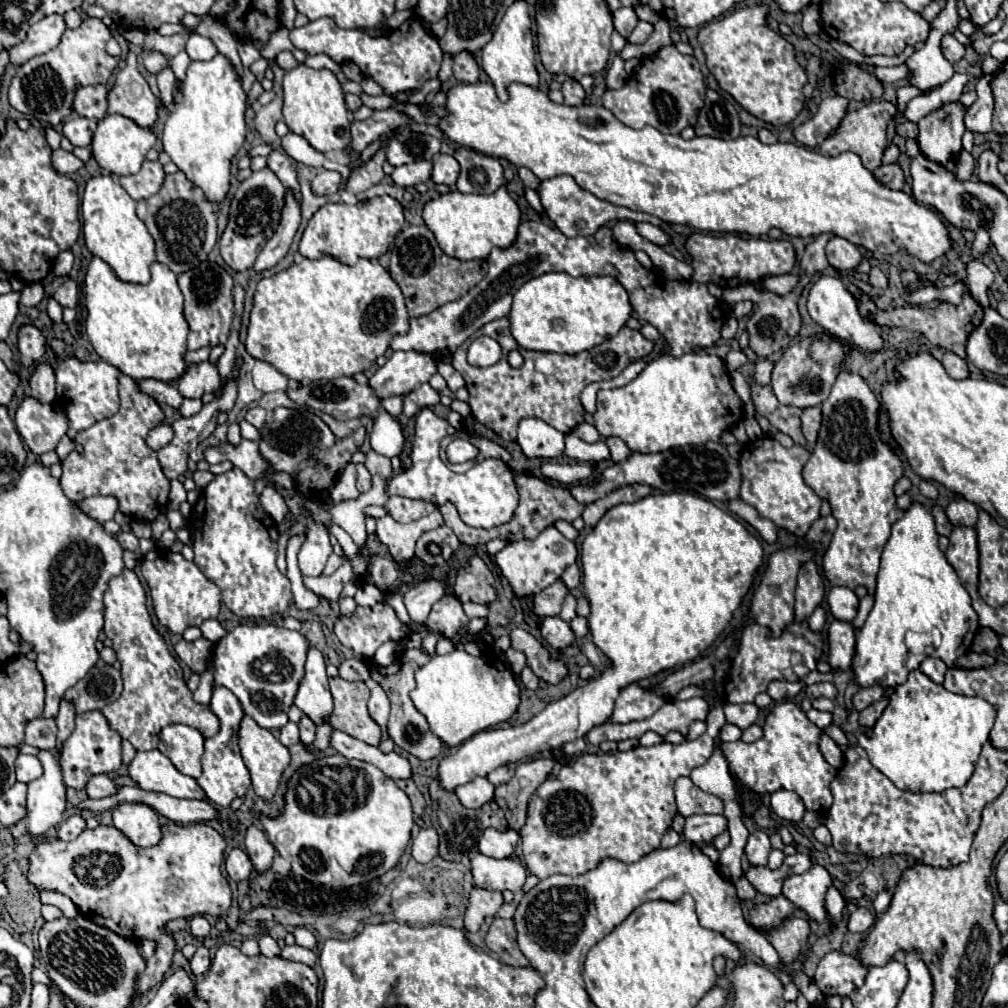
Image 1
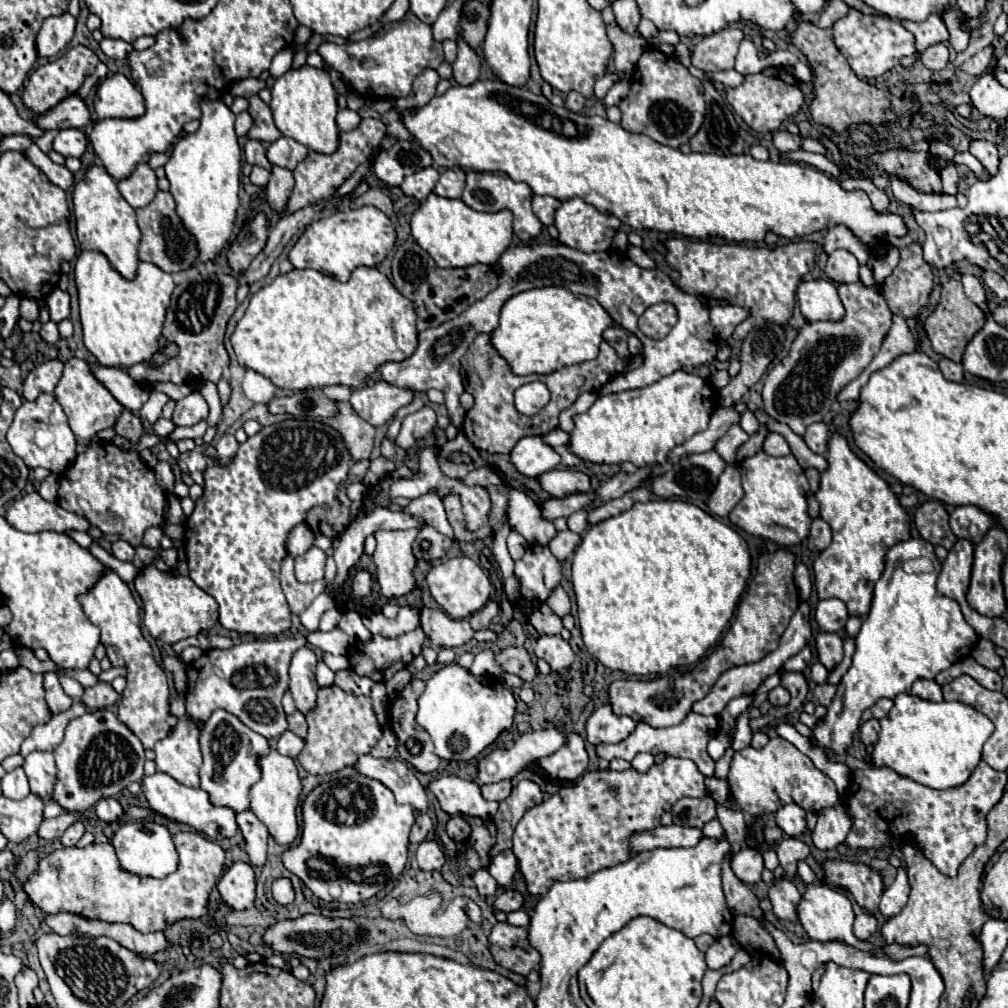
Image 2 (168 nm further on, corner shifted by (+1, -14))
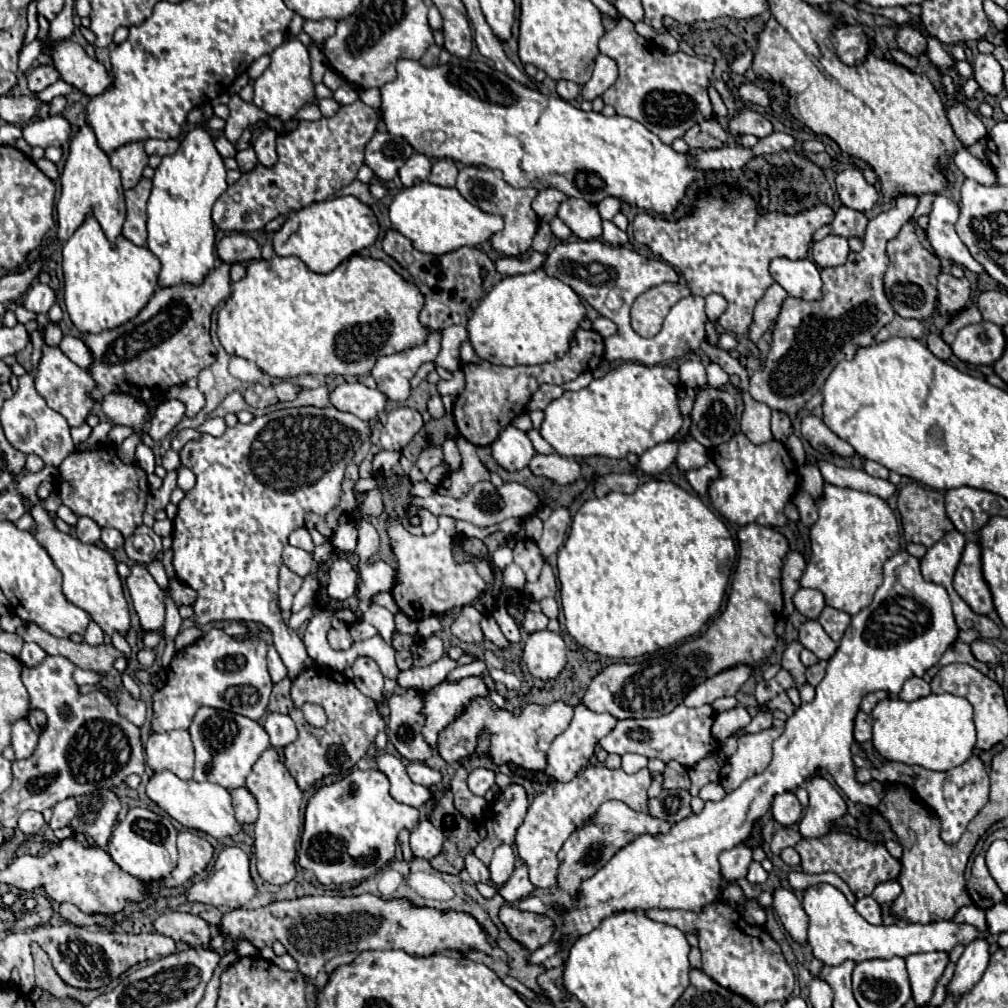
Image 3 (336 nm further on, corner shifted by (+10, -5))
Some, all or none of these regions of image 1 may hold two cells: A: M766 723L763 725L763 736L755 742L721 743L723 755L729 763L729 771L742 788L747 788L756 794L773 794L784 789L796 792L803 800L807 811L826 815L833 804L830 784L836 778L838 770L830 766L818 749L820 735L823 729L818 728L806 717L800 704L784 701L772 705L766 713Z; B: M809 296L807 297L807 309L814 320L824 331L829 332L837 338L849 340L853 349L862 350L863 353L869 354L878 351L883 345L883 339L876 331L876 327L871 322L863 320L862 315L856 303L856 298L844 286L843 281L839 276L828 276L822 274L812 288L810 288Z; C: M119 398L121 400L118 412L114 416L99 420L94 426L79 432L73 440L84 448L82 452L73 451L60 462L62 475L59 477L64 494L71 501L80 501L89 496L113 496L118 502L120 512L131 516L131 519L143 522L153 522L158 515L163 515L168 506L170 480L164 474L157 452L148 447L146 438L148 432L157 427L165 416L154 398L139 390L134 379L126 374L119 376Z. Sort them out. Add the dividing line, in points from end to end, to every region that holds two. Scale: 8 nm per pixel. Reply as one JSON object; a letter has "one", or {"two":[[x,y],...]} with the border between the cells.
{"A":"one","B":"one","C":"one"}

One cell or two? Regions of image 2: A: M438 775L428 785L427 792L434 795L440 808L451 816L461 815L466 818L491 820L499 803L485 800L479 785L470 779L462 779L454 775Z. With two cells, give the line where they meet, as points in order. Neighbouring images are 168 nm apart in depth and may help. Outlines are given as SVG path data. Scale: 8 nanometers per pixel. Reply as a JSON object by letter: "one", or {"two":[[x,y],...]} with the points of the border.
{"A":"one"}

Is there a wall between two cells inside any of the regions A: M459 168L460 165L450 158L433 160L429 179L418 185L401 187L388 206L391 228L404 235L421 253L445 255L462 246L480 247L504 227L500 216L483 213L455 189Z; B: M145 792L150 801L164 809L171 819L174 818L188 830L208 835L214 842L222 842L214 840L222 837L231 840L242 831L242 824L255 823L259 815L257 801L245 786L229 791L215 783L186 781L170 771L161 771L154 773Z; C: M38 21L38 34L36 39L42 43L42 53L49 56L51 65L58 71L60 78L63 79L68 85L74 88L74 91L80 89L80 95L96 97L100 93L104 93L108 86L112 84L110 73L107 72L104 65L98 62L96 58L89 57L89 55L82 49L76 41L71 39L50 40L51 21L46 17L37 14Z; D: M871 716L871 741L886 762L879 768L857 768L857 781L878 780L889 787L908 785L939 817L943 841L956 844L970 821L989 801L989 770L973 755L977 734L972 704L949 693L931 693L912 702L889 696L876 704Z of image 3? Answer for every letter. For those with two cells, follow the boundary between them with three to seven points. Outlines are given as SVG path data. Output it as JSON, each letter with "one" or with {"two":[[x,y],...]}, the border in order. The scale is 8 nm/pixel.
{"A":{"two":[[427,181],[441,186],[454,188]]},"B":{"two":[[229,791],[235,817],[241,824]]},"C":"one","D":{"two":[[973,755],[961,764],[947,770],[931,770],[918,764],[886,761]]}}

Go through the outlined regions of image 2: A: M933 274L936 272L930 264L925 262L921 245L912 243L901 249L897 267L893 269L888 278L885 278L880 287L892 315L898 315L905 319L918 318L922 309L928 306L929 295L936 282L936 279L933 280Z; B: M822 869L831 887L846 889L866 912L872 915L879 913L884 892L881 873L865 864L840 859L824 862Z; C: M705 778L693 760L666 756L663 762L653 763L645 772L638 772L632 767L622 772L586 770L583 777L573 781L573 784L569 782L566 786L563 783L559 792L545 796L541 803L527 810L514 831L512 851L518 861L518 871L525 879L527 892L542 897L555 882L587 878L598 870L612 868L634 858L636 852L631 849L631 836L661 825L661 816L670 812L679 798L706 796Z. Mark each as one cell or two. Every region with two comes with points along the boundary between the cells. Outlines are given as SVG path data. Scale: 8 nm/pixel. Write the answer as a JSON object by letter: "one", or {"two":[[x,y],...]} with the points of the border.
{"A":"one","B":"one","C":"one"}

